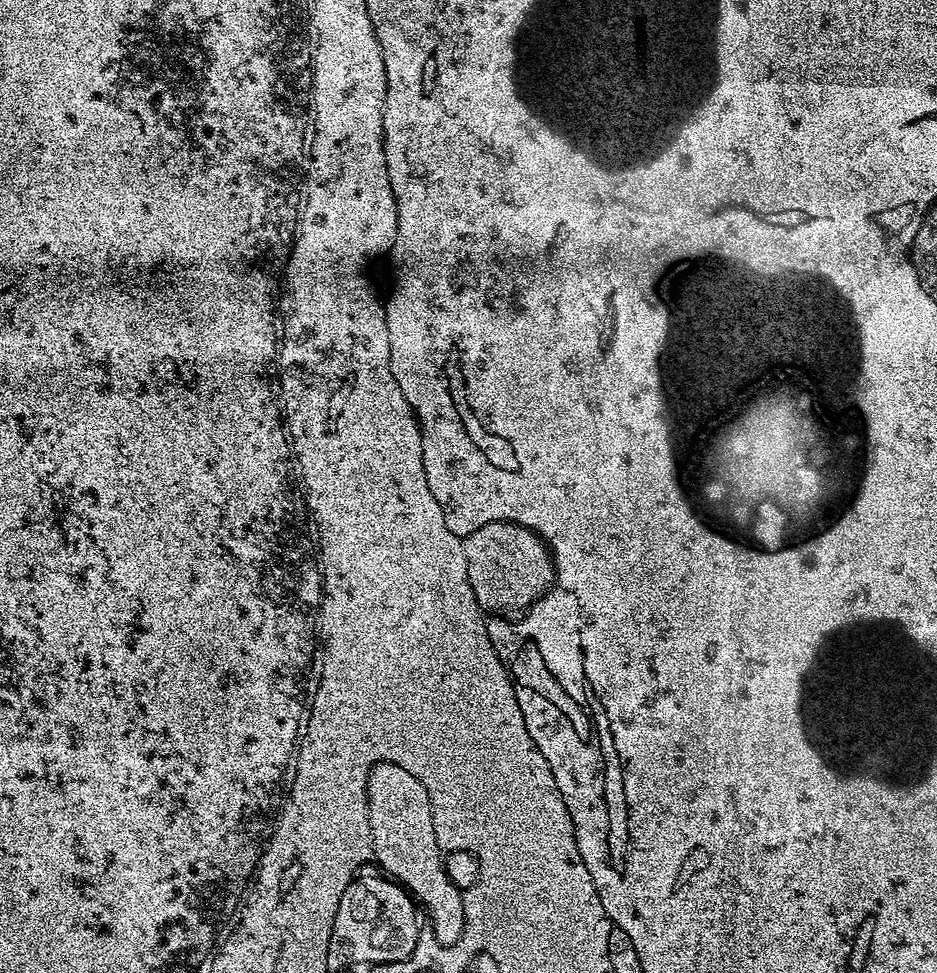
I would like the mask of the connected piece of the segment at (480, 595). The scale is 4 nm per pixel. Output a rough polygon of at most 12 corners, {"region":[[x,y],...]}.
{"region":[[508,521],[463,537],[487,613],[523,613],[555,581],[547,544]]}

